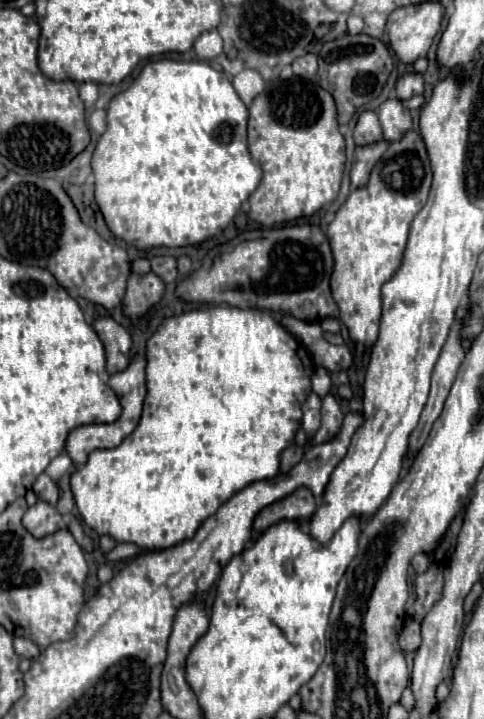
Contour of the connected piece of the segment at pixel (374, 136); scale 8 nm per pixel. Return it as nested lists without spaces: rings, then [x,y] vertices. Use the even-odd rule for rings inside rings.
[[[364,111],[356,123],[356,129],[354,129],[356,145],[378,143],[380,139],[382,139],[382,127],[380,127],[378,115],[374,111]]]

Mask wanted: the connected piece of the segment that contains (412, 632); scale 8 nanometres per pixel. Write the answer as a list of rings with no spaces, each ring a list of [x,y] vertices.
[[[406,621],[402,633],[400,633],[400,647],[404,653],[414,653],[420,645],[420,623]]]

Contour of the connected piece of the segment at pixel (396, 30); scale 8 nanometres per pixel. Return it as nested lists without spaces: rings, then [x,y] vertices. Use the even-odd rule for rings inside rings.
[[[440,3],[408,5],[392,11],[386,21],[386,35],[398,61],[414,63],[418,57],[426,57],[442,21]]]

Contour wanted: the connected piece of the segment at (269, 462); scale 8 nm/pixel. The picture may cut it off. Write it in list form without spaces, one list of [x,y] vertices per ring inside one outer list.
[[[219,305],[215,307],[195,308],[181,315],[164,319],[162,325],[156,329],[156,333],[154,333],[154,335],[148,339],[148,343],[146,343],[146,387],[148,387],[148,393],[146,393],[146,399],[144,399],[144,411],[142,411],[142,419],[140,419],[138,427],[136,427],[118,447],[114,447],[114,449],[104,449],[104,451],[92,451],[90,457],[88,457],[88,461],[86,461],[86,465],[82,465],[80,469],[76,469],[76,471],[72,473],[72,477],[70,477],[70,486],[73,497],[76,499],[76,507],[78,507],[78,511],[80,511],[80,517],[82,517],[84,523],[86,523],[88,527],[92,527],[98,535],[110,535],[110,537],[116,539],[116,543],[136,543],[138,547],[148,549],[148,551],[154,551],[154,549],[168,549],[168,547],[172,547],[172,545],[176,545],[176,543],[180,543],[180,541],[184,541],[184,539],[190,539],[190,537],[196,533],[196,529],[200,527],[200,523],[204,523],[204,519],[208,519],[208,515],[214,515],[214,513],[218,511],[218,507],[220,507],[222,503],[226,503],[236,491],[244,489],[244,487],[250,485],[250,483],[256,483],[256,481],[262,481],[262,479],[272,479],[272,477],[278,473],[280,455],[282,455],[282,451],[286,449],[288,441],[296,435],[296,431],[298,431],[298,427],[300,427],[300,419],[302,419],[302,403],[306,401],[306,397],[308,397],[310,391],[312,391],[312,387],[310,387],[310,371],[312,371],[312,363],[308,363],[308,355],[306,355],[306,365],[304,365],[304,359],[302,359],[302,355],[300,355],[300,343],[298,343],[298,353],[296,353],[296,339],[294,339],[280,323],[276,323],[268,313],[262,313],[260,309],[240,309],[240,307],[230,307],[230,305]]]

